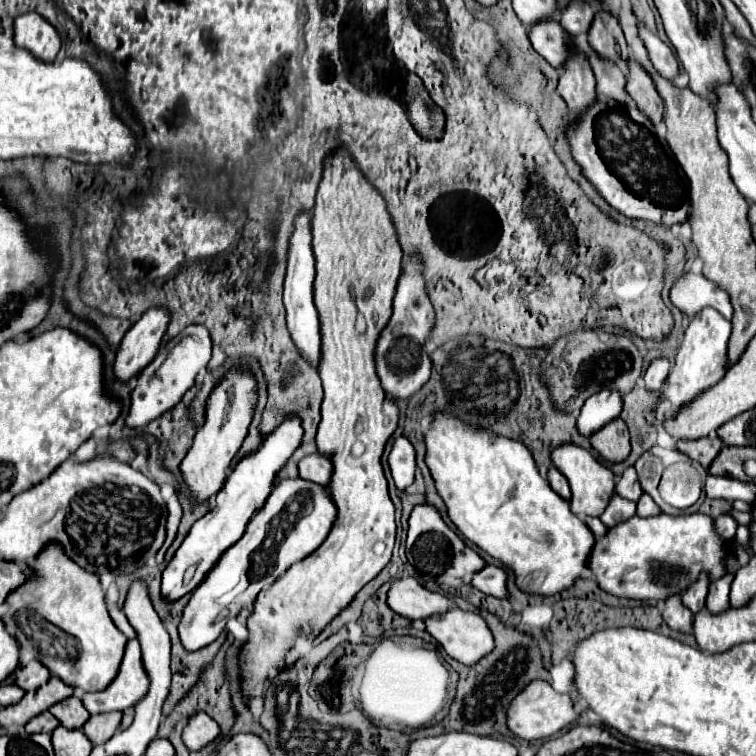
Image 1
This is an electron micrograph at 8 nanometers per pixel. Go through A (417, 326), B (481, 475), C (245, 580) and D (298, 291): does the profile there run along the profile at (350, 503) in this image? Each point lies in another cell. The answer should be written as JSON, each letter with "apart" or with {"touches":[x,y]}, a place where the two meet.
{"A":{"touches":[378,338]},"B":"apart","C":{"touches":[309,553]},"D":{"touches":[313,291]}}

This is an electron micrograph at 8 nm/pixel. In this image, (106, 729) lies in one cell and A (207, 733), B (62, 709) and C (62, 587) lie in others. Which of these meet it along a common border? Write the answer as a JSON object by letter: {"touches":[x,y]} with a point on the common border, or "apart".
{"A":"apart","B":{"touches":[85,721]},"C":"apart"}

